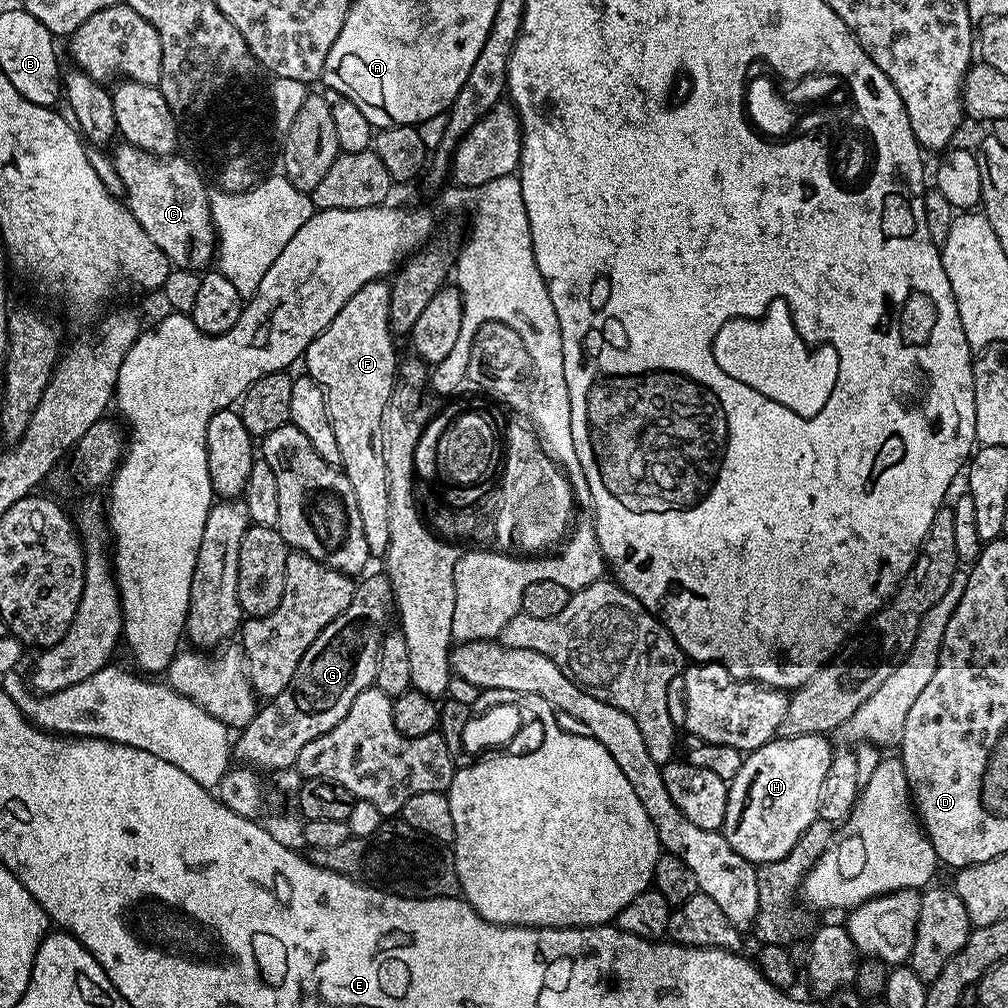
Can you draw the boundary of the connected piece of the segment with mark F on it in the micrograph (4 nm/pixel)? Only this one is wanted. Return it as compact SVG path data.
M384 278L366 282L366 286L362 286L362 290L358 290L358 294L354 294L354 298L350 298L350 302L342 306L342 310L338 310L334 322L330 322L330 326L326 326L326 330L322 330L322 334L318 334L314 342L310 342L302 357L302 364L308 367L305 368L307 375L324 388L330 426L334 426L334 438L338 442L339 467L346 474L346 478L350 478L350 486L354 486L354 498L358 498L358 514L362 517L362 534L366 534L366 550L372 558L387 557L390 546L390 498L386 462L380 441L380 415L390 398L392 387L396 384L398 371L396 344L392 341L394 333L388 324L391 289L391 283Z

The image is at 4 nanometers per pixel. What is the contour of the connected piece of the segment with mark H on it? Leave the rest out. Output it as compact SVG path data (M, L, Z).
M827 735L780 736L745 755L738 774L734 774L728 785L726 818L722 829L726 842L730 842L730 846L742 854L742 858L757 866L786 858L786 854L794 850L794 842L806 834L806 826L818 819L818 793L834 755L834 748L828 745L828 740Z

